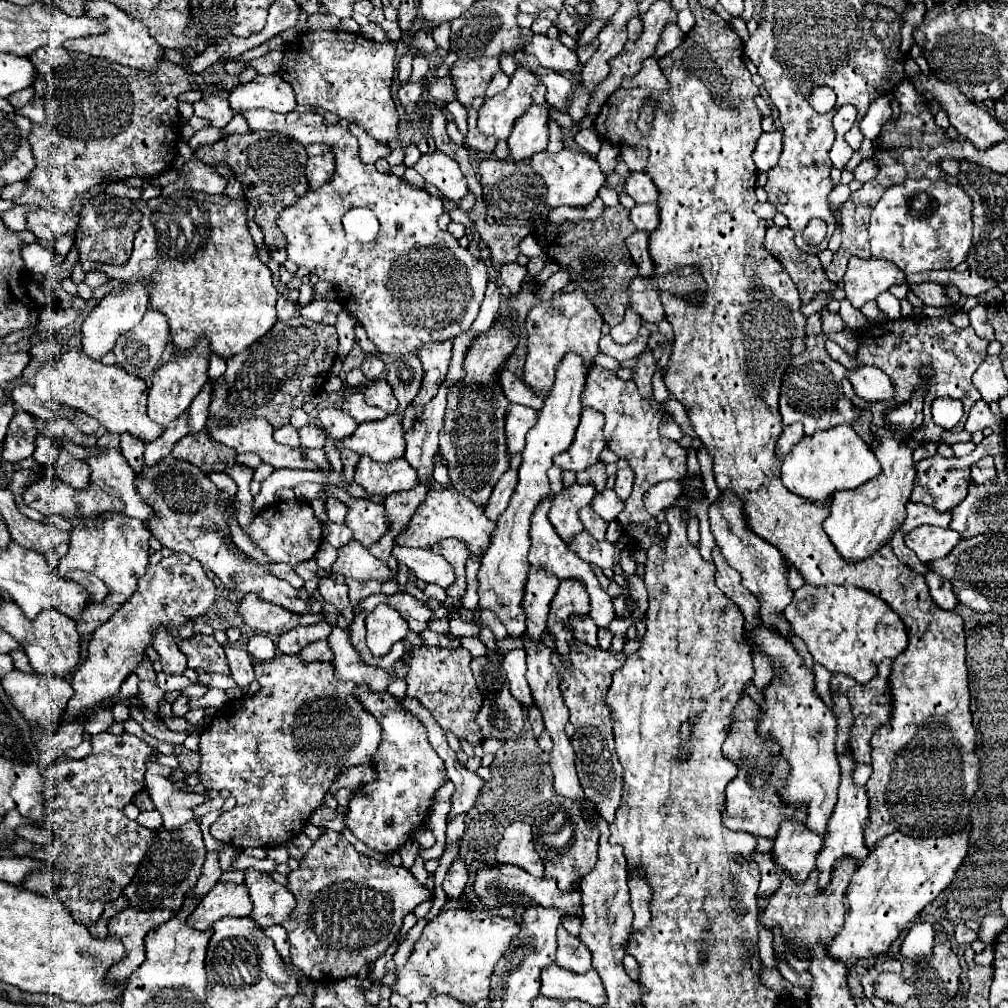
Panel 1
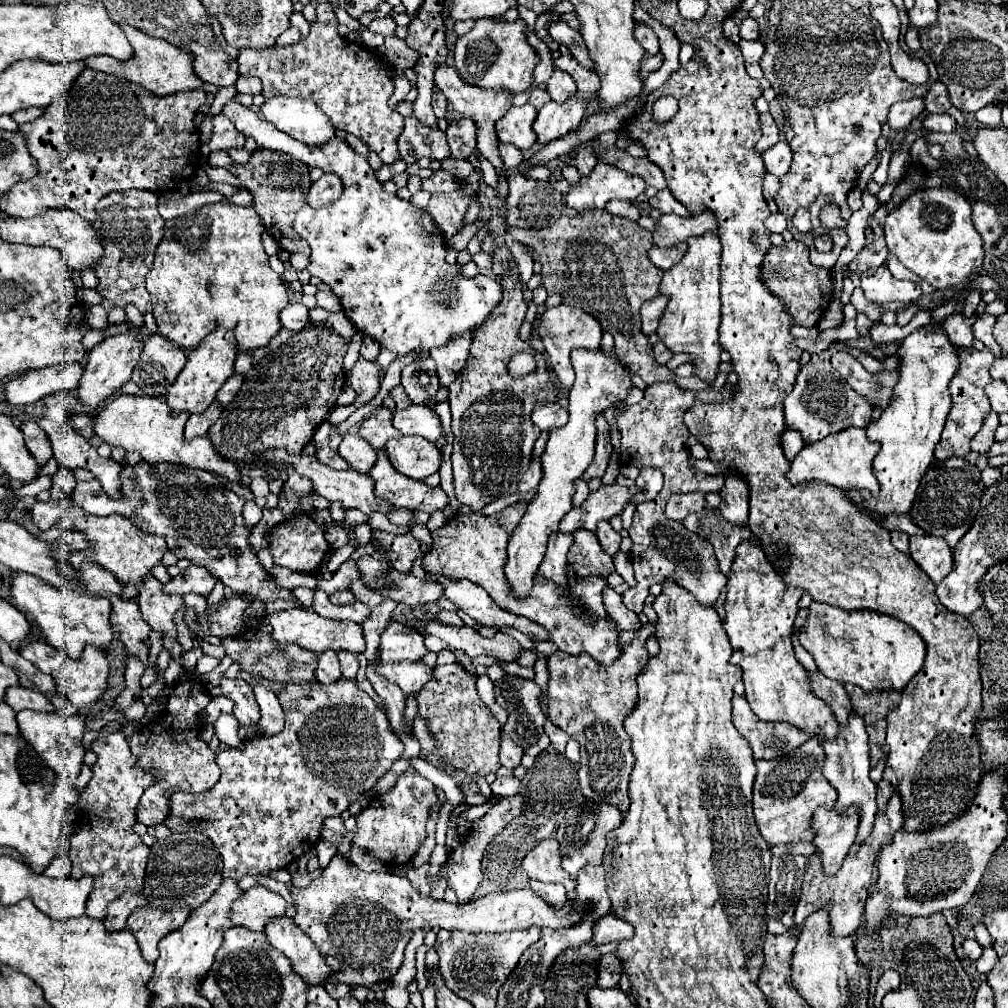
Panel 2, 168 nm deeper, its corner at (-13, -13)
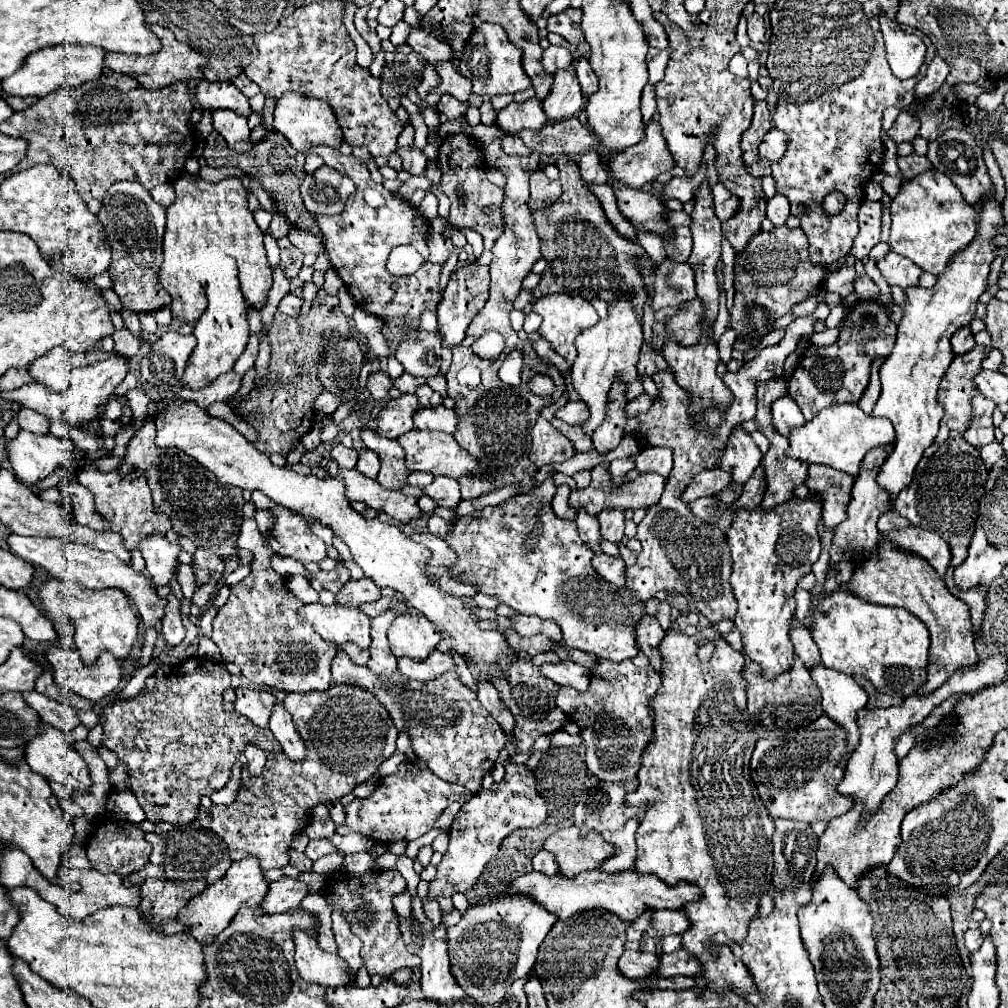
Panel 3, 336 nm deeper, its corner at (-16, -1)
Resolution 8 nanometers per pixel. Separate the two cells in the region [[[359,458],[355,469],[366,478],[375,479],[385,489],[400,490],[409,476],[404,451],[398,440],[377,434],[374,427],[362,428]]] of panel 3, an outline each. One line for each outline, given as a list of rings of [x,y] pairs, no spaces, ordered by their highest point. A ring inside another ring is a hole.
[[[374,427],[362,428],[360,442],[362,447],[369,449],[380,459],[377,481],[385,489],[400,490],[407,485],[409,476],[404,460],[404,451],[398,440],[377,434]]]
[[[362,447],[359,449],[359,458],[355,469],[360,471],[366,478],[377,480],[380,467],[380,459],[369,449]]]

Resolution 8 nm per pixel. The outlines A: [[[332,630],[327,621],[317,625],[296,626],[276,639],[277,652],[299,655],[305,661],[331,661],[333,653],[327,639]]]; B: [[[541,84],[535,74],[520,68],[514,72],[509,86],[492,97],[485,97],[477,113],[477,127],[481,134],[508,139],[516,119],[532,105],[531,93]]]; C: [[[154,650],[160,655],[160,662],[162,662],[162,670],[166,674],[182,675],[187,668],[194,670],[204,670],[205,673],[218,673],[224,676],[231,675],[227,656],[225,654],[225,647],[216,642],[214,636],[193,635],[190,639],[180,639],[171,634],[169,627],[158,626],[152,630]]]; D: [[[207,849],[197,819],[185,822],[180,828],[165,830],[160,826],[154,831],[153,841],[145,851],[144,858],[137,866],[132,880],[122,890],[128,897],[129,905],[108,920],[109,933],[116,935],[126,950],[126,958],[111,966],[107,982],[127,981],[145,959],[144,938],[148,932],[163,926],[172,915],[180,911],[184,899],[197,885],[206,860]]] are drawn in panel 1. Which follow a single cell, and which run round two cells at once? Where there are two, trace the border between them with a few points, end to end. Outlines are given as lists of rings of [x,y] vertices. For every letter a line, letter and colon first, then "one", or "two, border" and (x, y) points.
A: two, border (326, 639), (320, 638), (311, 642), (299, 654)
B: one
C: two, border (179, 640), (178, 648), (183, 653), (187, 667)
D: two, border (129, 905), (136, 905), (141, 909), (169, 908), (174, 913)

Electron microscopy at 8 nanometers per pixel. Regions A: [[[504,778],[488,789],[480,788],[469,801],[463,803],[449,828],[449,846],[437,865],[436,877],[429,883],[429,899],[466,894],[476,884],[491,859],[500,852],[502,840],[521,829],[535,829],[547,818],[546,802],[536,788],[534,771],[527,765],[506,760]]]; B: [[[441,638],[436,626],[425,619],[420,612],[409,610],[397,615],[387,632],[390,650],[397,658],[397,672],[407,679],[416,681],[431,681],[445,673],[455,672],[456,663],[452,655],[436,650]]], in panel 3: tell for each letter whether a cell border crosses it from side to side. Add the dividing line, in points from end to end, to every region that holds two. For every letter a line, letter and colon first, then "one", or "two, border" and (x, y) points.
A: one
B: two, border (435, 650), (421, 661), (409, 657), (397, 658)

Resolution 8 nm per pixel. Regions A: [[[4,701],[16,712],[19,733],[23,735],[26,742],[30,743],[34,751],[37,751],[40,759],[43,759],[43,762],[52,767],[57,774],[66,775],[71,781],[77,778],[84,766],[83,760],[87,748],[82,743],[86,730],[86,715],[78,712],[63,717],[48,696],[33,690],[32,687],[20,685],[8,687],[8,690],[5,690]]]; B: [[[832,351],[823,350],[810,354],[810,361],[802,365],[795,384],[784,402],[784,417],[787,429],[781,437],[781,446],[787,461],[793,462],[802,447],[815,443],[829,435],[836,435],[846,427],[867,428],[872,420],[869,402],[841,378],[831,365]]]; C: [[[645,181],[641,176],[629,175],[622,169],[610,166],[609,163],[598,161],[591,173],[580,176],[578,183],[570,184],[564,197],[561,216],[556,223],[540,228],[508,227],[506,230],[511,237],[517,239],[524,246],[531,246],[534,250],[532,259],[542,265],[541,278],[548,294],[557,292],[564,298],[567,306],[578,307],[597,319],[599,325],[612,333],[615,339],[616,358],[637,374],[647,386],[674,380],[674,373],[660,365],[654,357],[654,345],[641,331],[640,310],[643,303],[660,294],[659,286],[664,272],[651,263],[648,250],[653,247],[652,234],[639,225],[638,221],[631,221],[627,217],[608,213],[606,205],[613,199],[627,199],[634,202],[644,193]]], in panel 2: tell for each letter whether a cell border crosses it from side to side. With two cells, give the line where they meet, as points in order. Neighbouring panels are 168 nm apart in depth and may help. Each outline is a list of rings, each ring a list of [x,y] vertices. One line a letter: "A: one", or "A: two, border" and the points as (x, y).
A: two, border (56, 710), (21, 709), (16, 712)
B: two, border (787, 428), (797, 430), (806, 443)
C: two, border (564, 204), (566, 203), (577, 210), (603, 209)

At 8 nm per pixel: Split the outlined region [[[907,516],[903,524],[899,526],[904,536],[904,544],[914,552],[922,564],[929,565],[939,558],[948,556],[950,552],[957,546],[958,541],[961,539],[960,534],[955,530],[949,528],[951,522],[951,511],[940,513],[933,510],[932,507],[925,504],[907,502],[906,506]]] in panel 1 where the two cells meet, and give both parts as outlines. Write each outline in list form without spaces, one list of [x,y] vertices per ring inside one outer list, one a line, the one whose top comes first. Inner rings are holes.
[[[907,502],[907,516],[903,524],[899,526],[903,534],[908,534],[914,528],[922,525],[933,525],[941,528],[949,527],[951,522],[951,511],[940,513],[925,504]]]
[[[922,525],[905,534],[904,544],[918,556],[922,564],[929,565],[948,556],[960,539],[960,534],[949,527]]]

